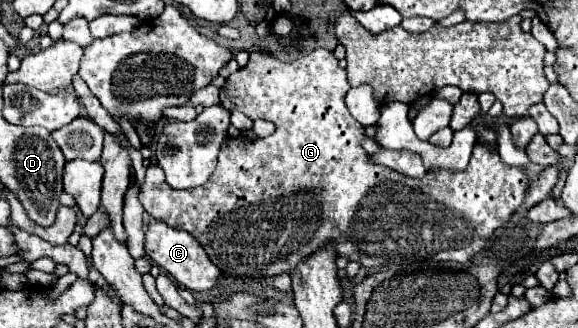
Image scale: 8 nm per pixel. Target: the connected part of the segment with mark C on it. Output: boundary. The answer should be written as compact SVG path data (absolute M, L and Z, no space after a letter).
M150 221L144 225L144 249L146 255L162 267L172 279L176 279L180 285L184 285L190 291L208 291L216 285L220 269L210 261L206 251L200 247L200 243L186 231L172 229L162 221Z

